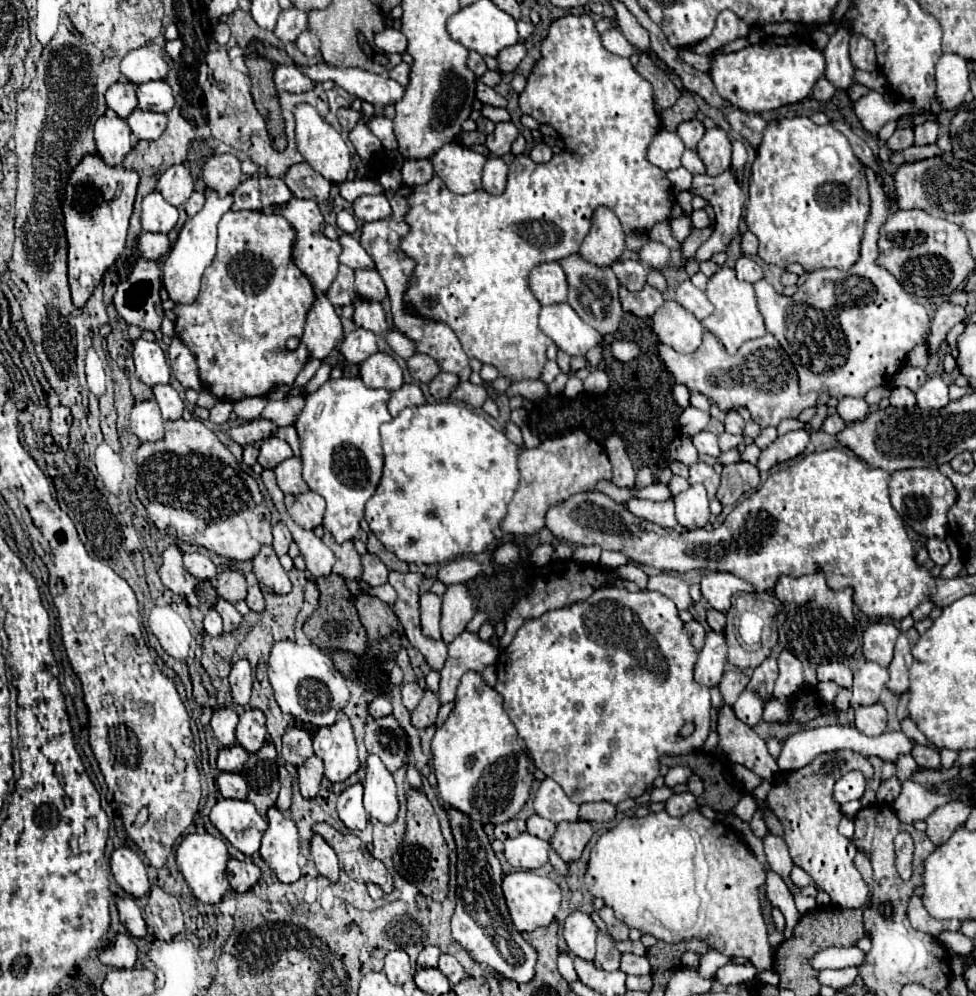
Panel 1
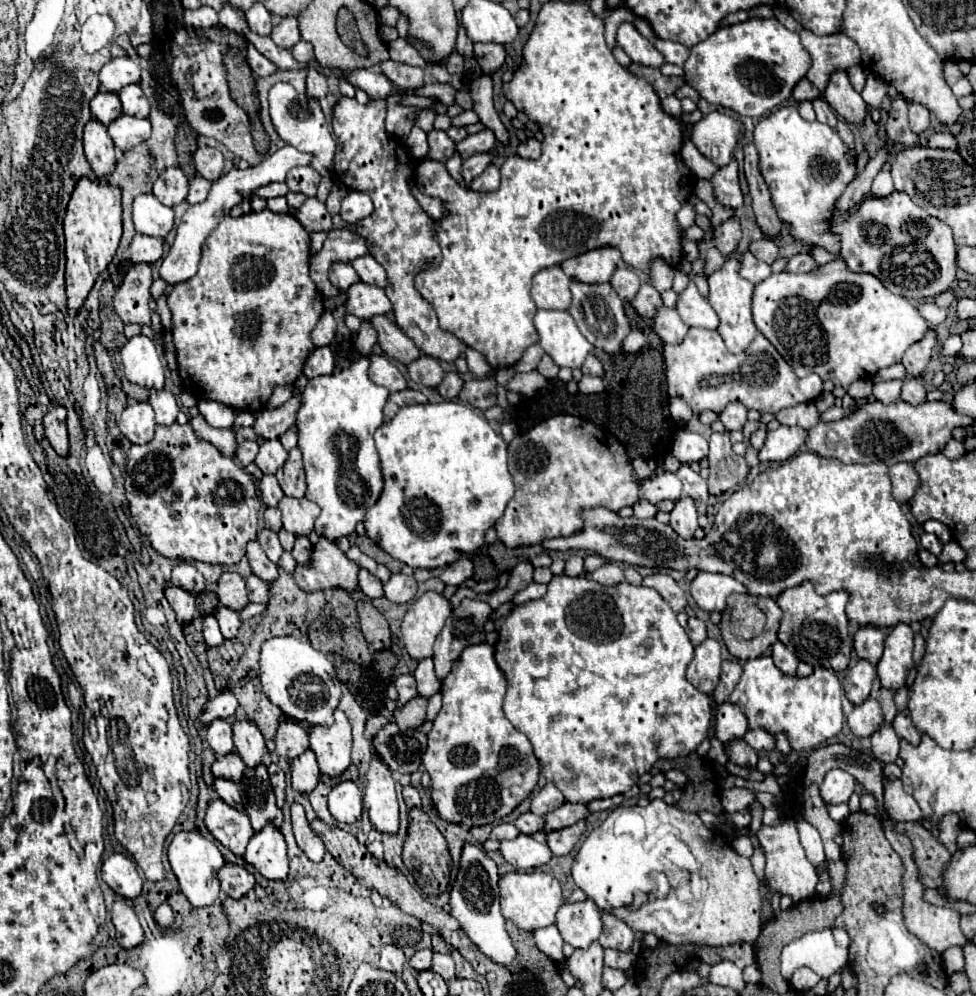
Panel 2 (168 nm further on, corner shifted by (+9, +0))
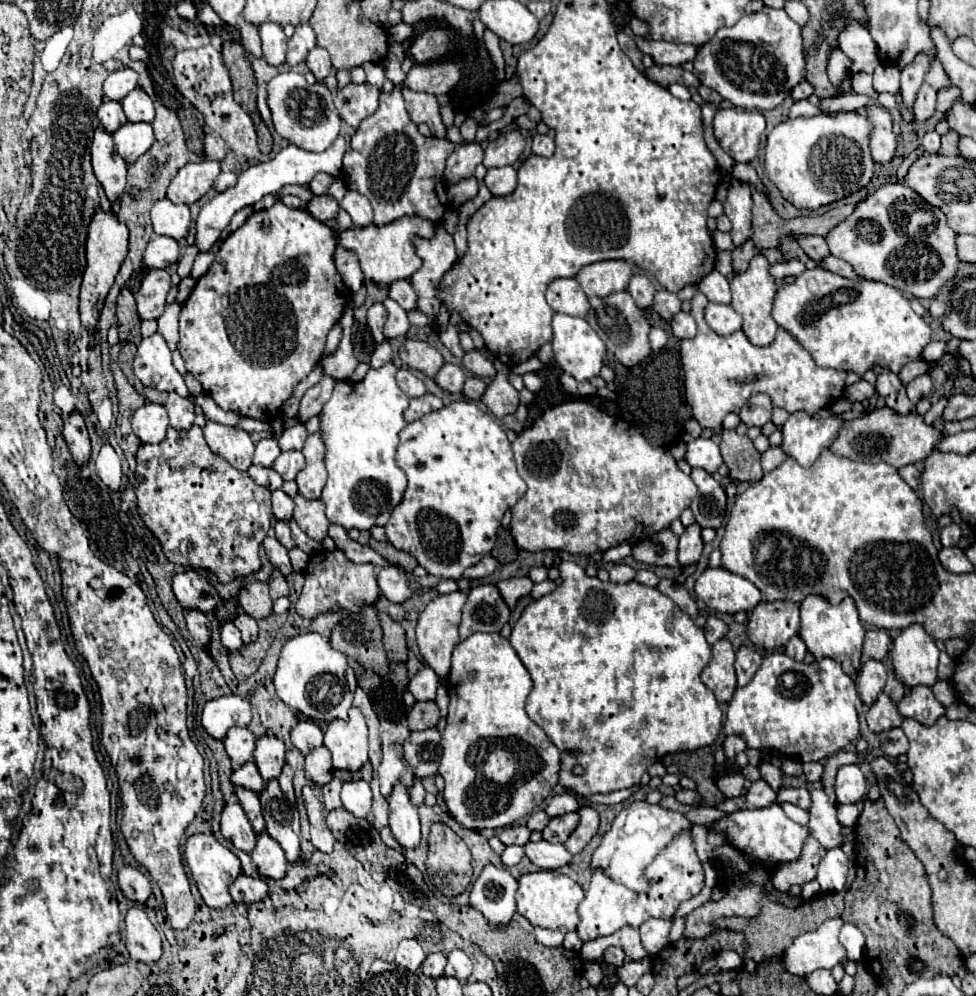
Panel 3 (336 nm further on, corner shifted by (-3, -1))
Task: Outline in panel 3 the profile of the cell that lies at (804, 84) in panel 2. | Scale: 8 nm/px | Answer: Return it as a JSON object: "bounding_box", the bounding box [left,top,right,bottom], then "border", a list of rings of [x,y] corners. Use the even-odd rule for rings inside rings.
{"bounding_box":[792,81,814,101],"border":[[[802,81],[798,83],[794,89],[792,89],[792,97],[798,101],[798,99],[808,99],[810,95],[814,93],[814,87],[808,83],[808,81]]]}

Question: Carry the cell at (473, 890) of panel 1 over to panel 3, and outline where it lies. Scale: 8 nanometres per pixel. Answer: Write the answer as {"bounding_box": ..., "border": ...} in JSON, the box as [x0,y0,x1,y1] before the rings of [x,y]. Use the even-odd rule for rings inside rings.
{"bounding_box":[470,865,518,929],"border":[[[486,865],[472,885],[470,905],[486,917],[490,929],[502,929],[516,913],[516,891],[518,881],[506,869]]]}

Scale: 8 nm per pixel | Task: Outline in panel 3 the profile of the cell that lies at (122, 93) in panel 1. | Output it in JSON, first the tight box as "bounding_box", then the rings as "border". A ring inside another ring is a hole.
{"bounding_box":[98,99,128,133],"border":[[[104,99],[104,103],[98,109],[98,119],[108,133],[116,131],[118,127],[122,127],[128,121],[122,105],[118,101],[112,101],[112,99]]]}

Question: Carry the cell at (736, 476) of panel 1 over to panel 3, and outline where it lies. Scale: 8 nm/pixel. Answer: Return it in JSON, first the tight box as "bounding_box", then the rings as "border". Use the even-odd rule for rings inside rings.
{"bounding_box":[720,431,762,481],"border":[[[724,431],[722,433],[722,441],[720,441],[720,451],[722,451],[722,459],[728,465],[730,473],[728,477],[732,481],[758,481],[762,477],[762,467],[760,467],[760,453],[754,449],[752,441],[744,435],[740,437],[736,431]]]}

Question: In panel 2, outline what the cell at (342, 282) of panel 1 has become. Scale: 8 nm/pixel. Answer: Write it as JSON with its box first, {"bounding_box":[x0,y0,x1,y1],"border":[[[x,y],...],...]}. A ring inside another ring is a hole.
{"bounding_box":[330,262,358,290],"border":[[[334,262],[330,266],[330,282],[338,288],[338,290],[348,290],[348,286],[352,286],[354,282],[358,282],[358,274],[356,270],[352,270],[350,264],[344,264],[344,262]]]}

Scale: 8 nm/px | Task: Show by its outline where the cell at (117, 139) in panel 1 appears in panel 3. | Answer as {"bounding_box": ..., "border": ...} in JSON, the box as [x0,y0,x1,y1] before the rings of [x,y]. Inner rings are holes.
{"bounding_box":[92,127,126,203],"border":[[[98,127],[92,141],[92,167],[96,179],[102,183],[112,203],[124,193],[126,185],[126,161],[116,153],[112,133]]]}

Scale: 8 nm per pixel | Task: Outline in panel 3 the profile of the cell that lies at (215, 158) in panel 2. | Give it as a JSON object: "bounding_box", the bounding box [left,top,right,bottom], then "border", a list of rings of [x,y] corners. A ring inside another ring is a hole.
{"bounding_box":[204,135,228,161],"border":[[[212,135],[204,137],[204,153],[208,159],[222,161],[226,157],[226,151],[228,151],[228,147],[220,137],[212,137]]]}

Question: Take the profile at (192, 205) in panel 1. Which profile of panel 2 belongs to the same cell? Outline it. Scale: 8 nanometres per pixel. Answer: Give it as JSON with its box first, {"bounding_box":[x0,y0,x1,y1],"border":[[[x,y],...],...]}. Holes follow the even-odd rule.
{"bounding_box":[188,174,212,204],"border":[[[196,174],[196,178],[192,180],[190,184],[190,194],[188,194],[188,204],[196,204],[196,202],[204,202],[206,196],[208,196],[208,190],[210,190],[212,182],[208,182],[204,176]]]}

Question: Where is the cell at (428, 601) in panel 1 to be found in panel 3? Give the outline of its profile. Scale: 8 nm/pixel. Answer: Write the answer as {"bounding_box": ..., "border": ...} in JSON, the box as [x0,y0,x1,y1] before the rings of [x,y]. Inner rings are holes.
{"bounding_box":[416,591,466,677],"border":[[[454,591],[448,595],[438,595],[432,599],[426,609],[420,613],[418,623],[416,623],[416,641],[420,647],[420,655],[424,661],[438,673],[438,677],[446,677],[450,671],[450,657],[452,649],[458,645],[458,625],[460,625],[460,615],[462,607],[466,603],[466,593]]]}

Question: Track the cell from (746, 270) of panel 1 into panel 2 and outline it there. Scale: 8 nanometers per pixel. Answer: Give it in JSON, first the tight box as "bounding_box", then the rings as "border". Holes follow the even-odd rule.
{"bounding_box":[740,252,772,284],"border":[[[744,252],[740,274],[742,274],[746,280],[750,280],[752,284],[760,284],[762,280],[766,280],[766,278],[772,274],[772,270],[770,270],[770,266],[768,266],[766,262],[760,262],[760,260],[756,260],[750,252]]]}

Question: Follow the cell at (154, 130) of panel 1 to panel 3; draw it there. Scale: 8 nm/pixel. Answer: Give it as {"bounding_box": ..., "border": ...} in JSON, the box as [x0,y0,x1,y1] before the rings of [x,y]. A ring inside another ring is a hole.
{"bounding_box":[112,123,154,163],"border":[[[126,123],[118,131],[114,131],[112,137],[116,143],[116,151],[124,157],[126,163],[128,159],[136,161],[154,143],[154,131],[150,123]]]}

